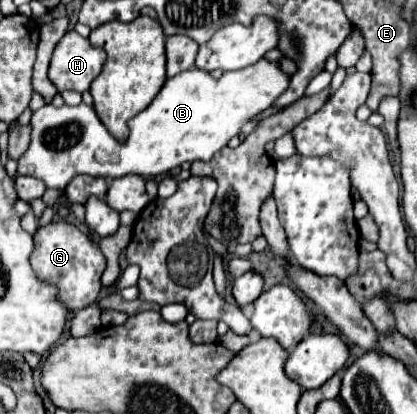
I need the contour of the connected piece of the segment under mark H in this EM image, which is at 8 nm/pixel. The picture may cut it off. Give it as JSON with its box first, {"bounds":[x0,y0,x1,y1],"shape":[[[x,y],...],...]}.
{"bounds":[48,31,104,93],"shape":[[[68,31],[54,51],[48,75],[58,91],[74,89],[78,93],[84,93],[98,77],[104,61],[104,49],[92,47],[90,41],[82,35],[78,35],[76,31]]]}

